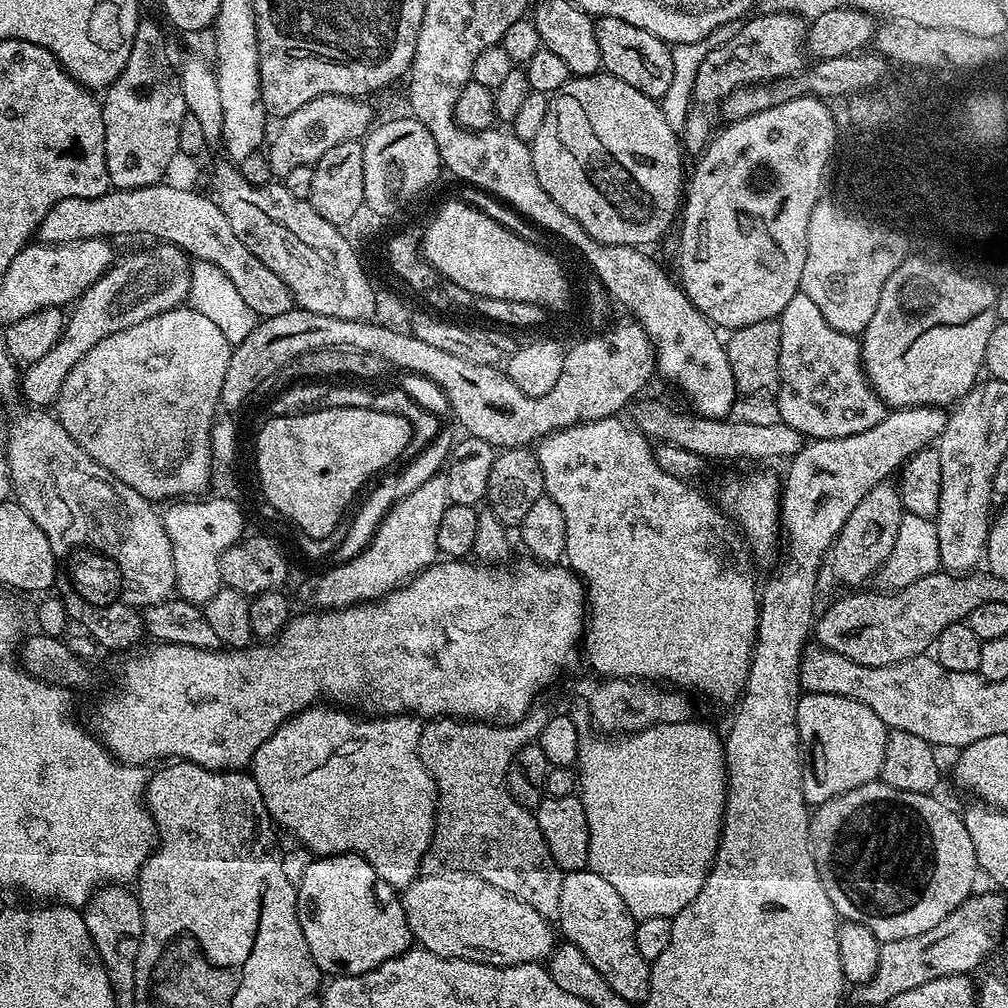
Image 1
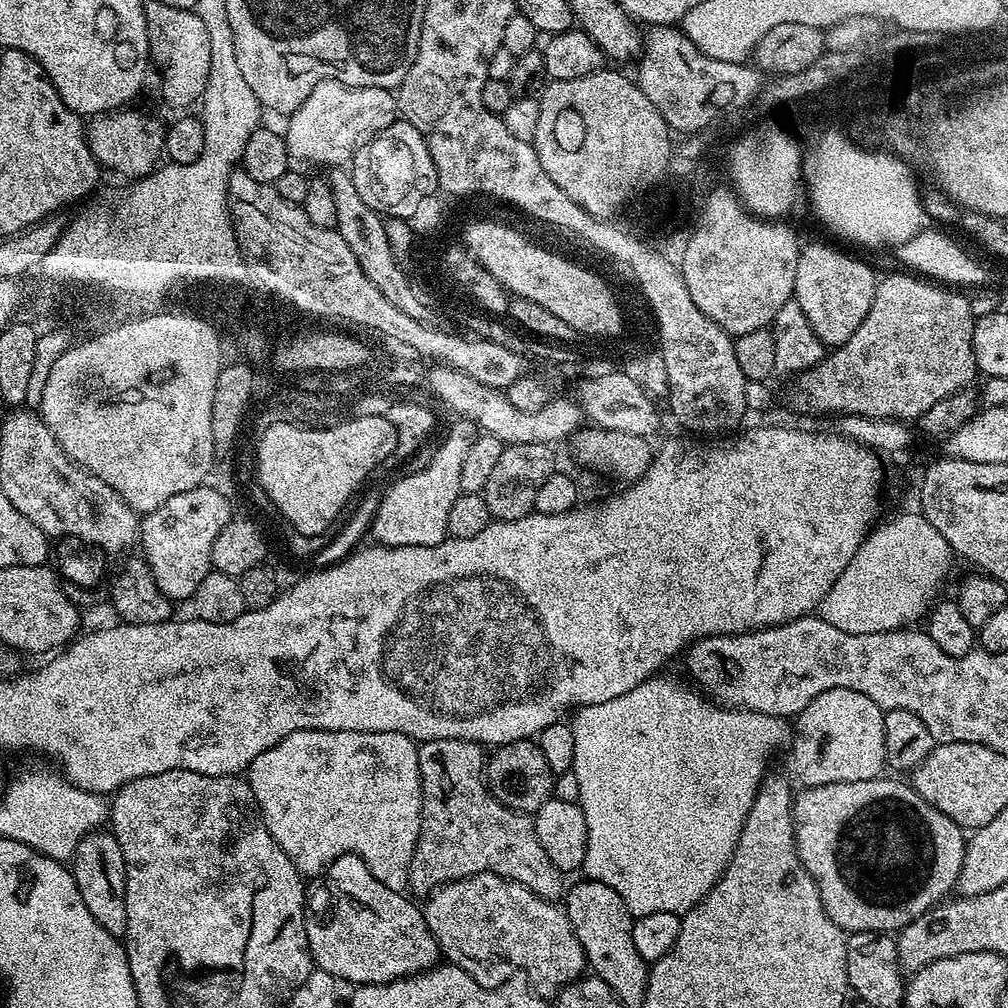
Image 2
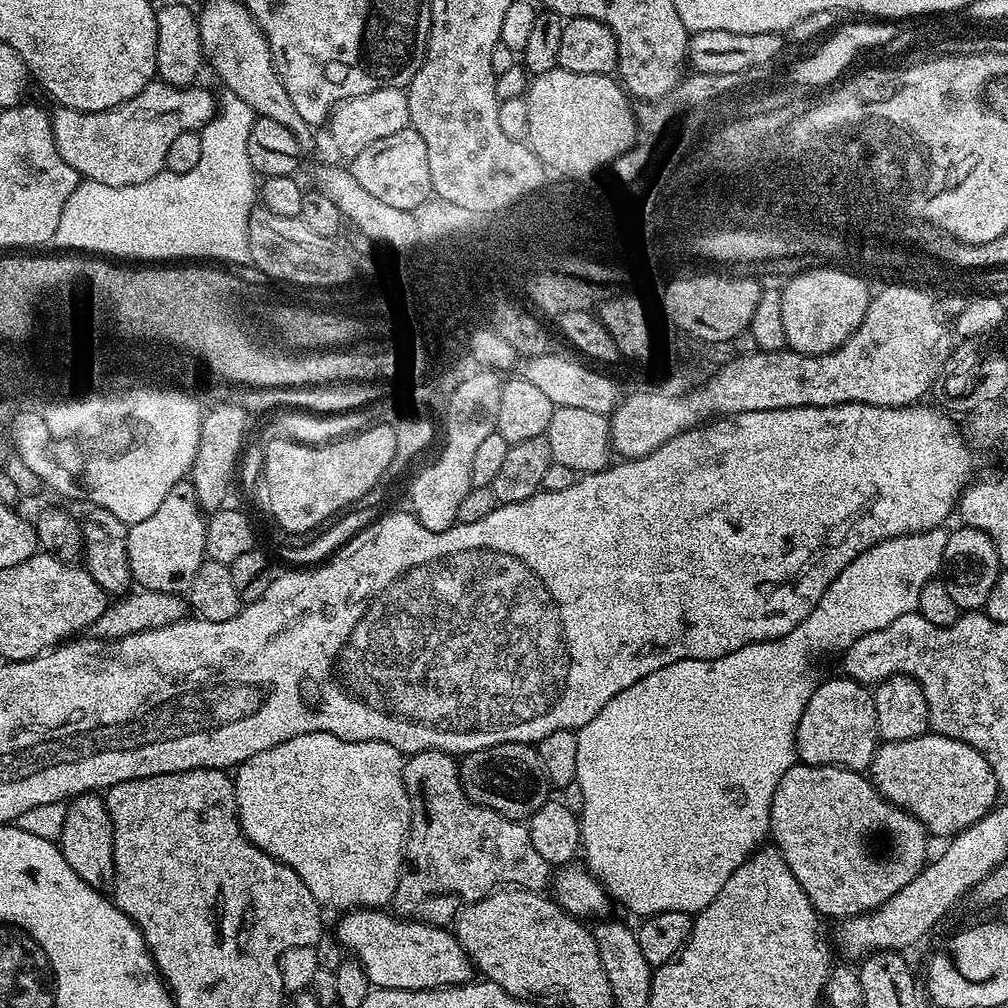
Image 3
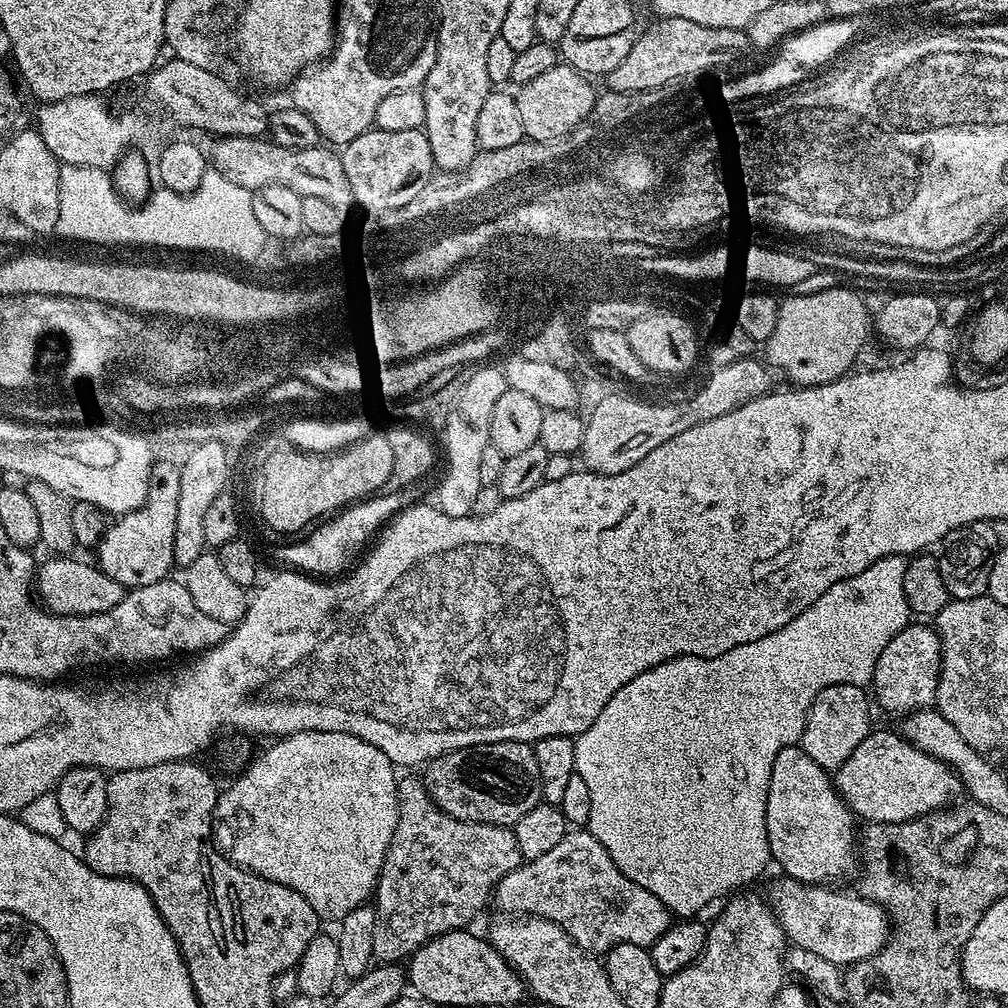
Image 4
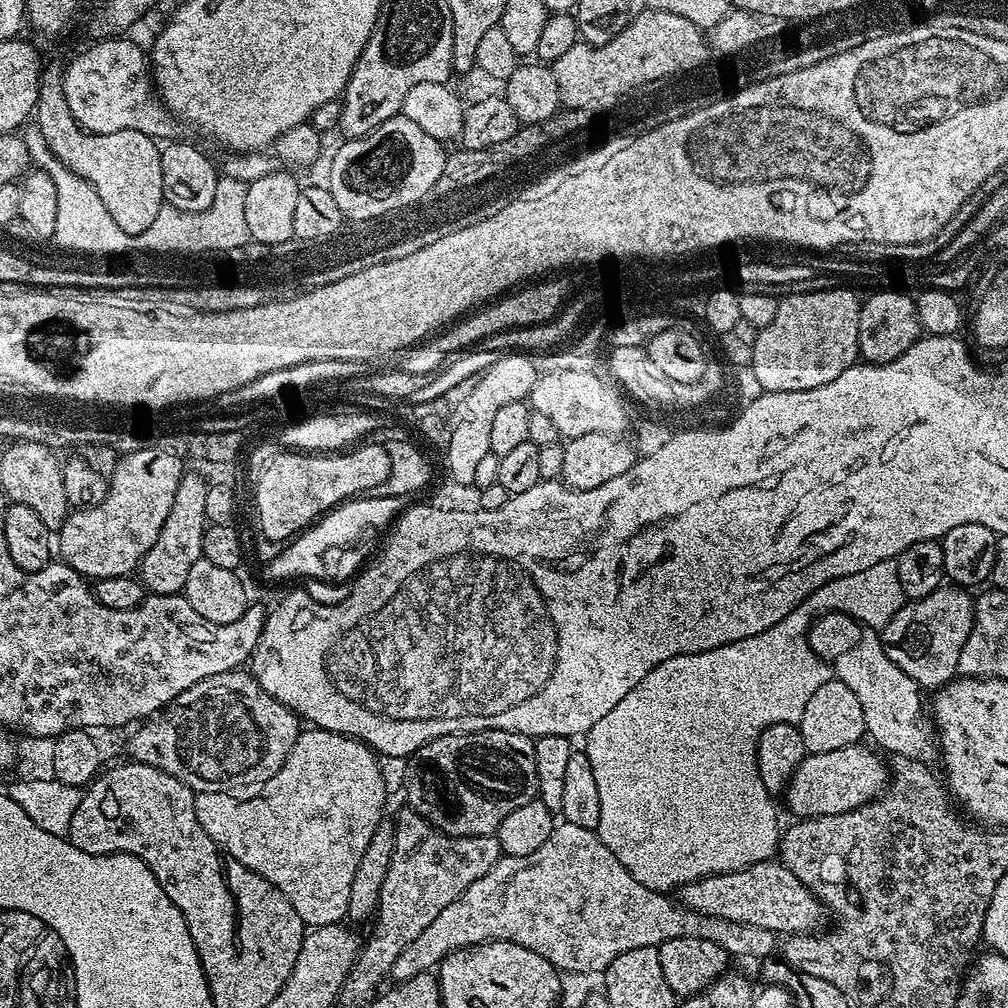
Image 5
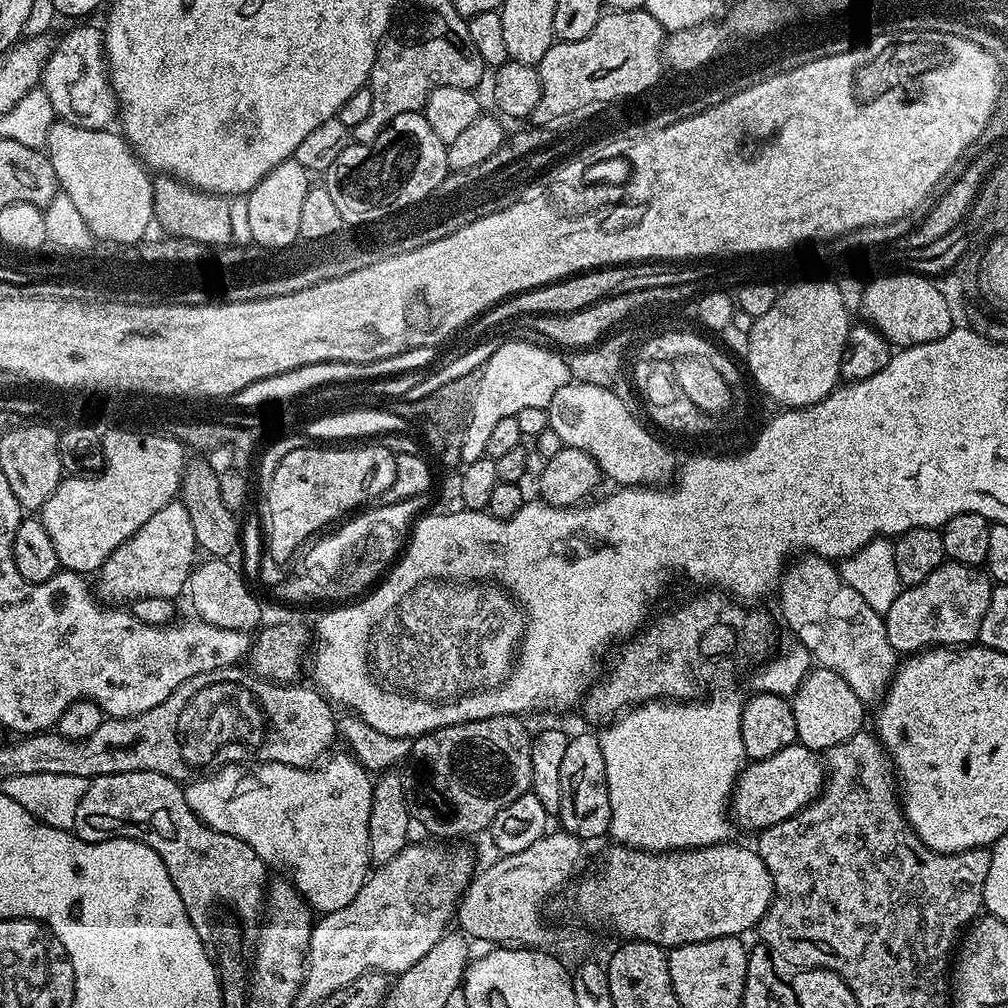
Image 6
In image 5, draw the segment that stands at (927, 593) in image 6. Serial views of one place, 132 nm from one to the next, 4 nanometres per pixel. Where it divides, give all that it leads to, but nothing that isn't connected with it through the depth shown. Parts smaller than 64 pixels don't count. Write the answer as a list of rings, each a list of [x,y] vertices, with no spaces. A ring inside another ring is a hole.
[[[941,586],[934,594],[926,594],[926,598],[908,600],[882,630],[890,662],[894,662],[898,670],[910,674],[921,689],[939,690],[957,675],[958,658],[962,646],[966,646],[966,638],[970,638],[976,613],[974,596],[968,592],[971,591],[960,586]]]

